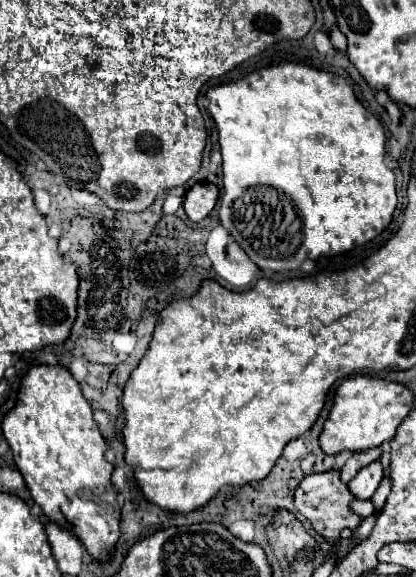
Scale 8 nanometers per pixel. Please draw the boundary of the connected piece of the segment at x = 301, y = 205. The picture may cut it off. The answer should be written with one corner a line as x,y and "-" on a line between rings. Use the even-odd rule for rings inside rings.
280,62
259,70
260,78
242,78
206,92
208,112
218,128
222,154
220,222
262,270
296,270
306,258
348,252
376,238
392,220
396,184
384,164
386,132
338,74
308,64

